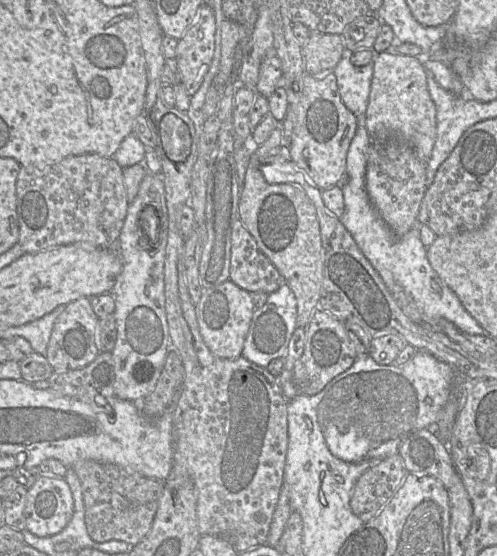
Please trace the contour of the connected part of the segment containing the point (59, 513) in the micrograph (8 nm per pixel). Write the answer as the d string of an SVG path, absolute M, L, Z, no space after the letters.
M41 475L26 494L26 529L38 537L59 533L73 515L73 502L72 492L63 477Z

